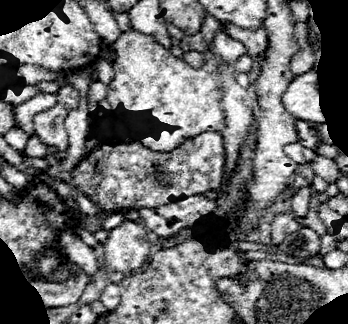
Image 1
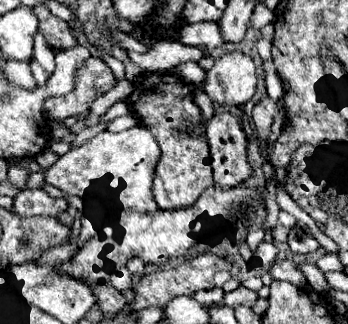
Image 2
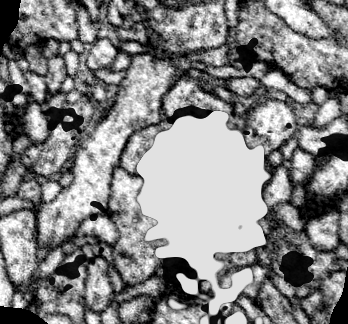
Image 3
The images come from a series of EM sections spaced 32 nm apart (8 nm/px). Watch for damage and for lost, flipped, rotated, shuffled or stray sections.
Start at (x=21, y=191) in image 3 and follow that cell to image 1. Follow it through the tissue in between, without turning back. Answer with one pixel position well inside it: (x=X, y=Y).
(x=256, y=40)

